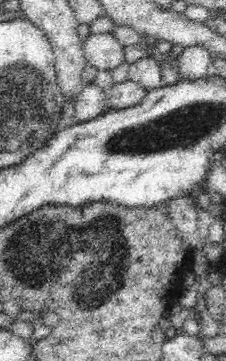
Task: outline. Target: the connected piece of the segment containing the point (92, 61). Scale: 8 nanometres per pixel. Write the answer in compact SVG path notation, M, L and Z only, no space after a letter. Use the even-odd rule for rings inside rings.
M90 32L81 46L86 64L98 69L98 71L112 72L125 63L125 46L120 44L112 33L94 34Z

